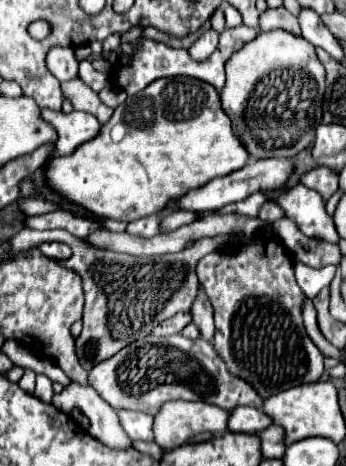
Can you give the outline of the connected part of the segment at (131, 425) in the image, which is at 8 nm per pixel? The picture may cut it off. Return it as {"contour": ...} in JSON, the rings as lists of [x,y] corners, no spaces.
{"contour":[[[127,409],[117,411],[117,415],[119,415],[119,423],[125,429],[125,433],[129,435],[129,439],[153,441],[153,437],[151,437],[153,417],[151,415],[139,413],[139,411],[127,411]]]}

